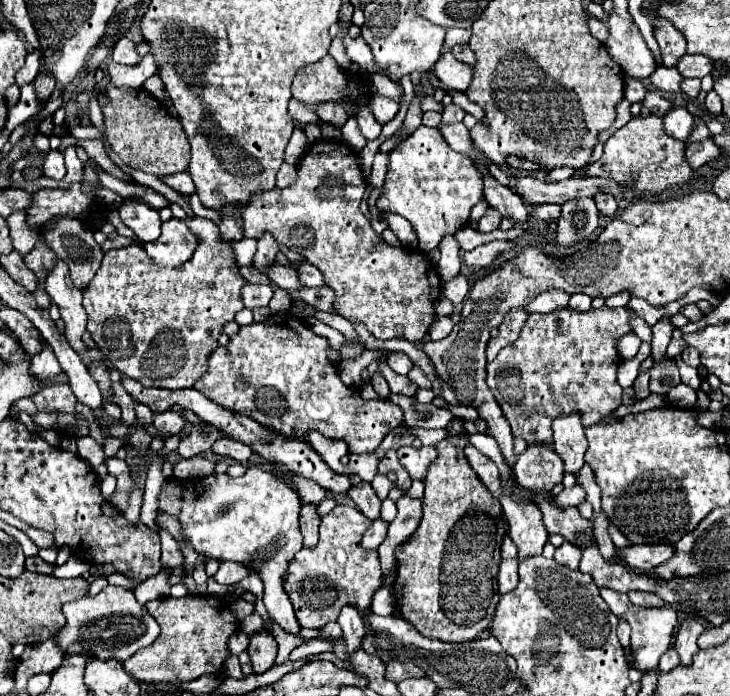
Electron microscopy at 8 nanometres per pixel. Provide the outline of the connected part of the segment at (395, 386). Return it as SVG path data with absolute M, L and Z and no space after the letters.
M385 358L377 360L377 366L379 366L379 372L383 374L383 378L387 380L391 392L397 392L397 394L407 394L407 396L413 396L415 394L415 384L411 384L411 380L407 376L399 376L397 372L393 372L387 364Z

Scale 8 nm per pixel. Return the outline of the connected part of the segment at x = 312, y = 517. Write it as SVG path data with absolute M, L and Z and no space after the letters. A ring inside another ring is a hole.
M309 504L301 508L301 534L303 534L303 546L305 548L313 548L317 544L319 538L319 516L317 516L317 508L311 508Z

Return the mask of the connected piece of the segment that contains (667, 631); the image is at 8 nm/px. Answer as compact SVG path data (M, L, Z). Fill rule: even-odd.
M599 588L601 598L607 602L607 606L615 612L621 614L631 628L631 650L629 650L629 666L635 670L649 670L649 668L657 668L661 654L669 648L671 644L671 636L673 636L673 628L677 624L677 612L671 606L665 608L635 608L631 604L631 600L627 598L627 594L621 592L613 592L609 588Z

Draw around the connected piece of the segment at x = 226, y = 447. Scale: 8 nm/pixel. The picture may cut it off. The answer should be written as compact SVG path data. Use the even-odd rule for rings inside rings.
M221 438L221 440L217 440L217 442L211 446L211 450L213 450L215 454L219 454L219 456L229 456L229 458L233 458L233 460L237 460L237 462L247 462L249 456L253 454L253 450L251 450L247 444L243 444L243 442L239 442L239 440L231 440L231 438Z

